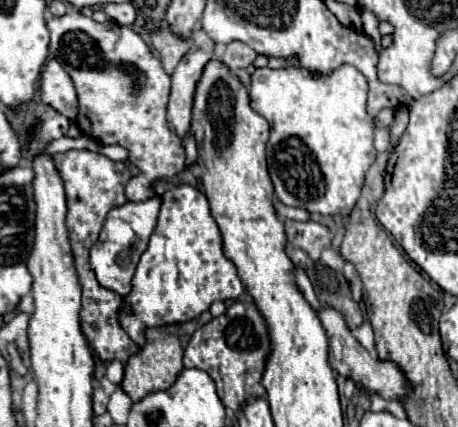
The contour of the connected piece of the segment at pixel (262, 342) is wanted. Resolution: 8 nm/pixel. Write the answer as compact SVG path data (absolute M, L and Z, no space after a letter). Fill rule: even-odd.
M233 301L223 315L213 317L207 325L203 325L193 333L185 349L183 365L207 371L217 385L217 393L223 405L237 411L245 401L253 397L265 397L261 377L269 353L271 353L271 337L257 305L253 301L251 303ZM253 307L255 307L255 335L253 335Z

